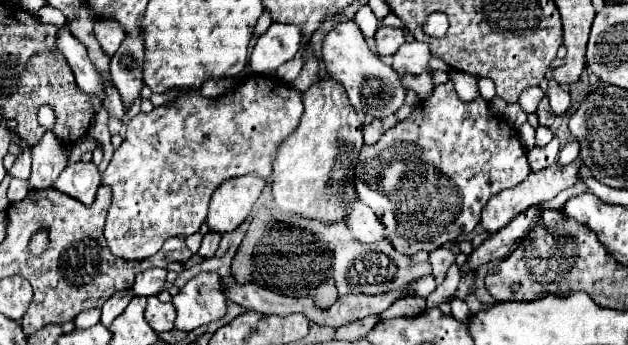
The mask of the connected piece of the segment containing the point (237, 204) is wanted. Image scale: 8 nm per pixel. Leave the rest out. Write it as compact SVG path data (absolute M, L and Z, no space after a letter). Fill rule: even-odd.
M243 174L225 180L211 196L207 224L215 232L233 232L251 212L257 202L265 180L259 176Z

